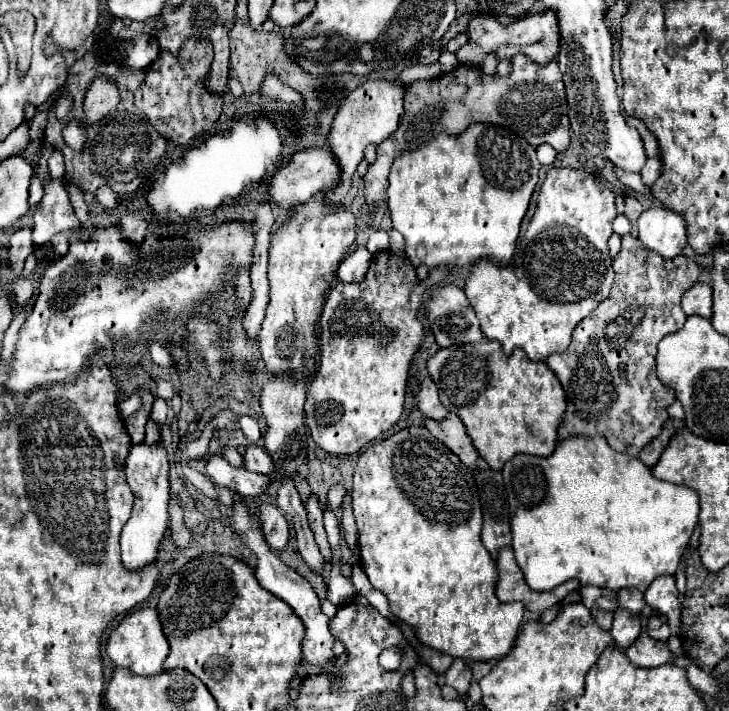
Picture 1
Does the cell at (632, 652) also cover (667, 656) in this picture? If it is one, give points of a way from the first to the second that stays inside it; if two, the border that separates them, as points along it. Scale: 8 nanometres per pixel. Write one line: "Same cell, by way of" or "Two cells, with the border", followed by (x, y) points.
Same cell, by way of (645, 659)

